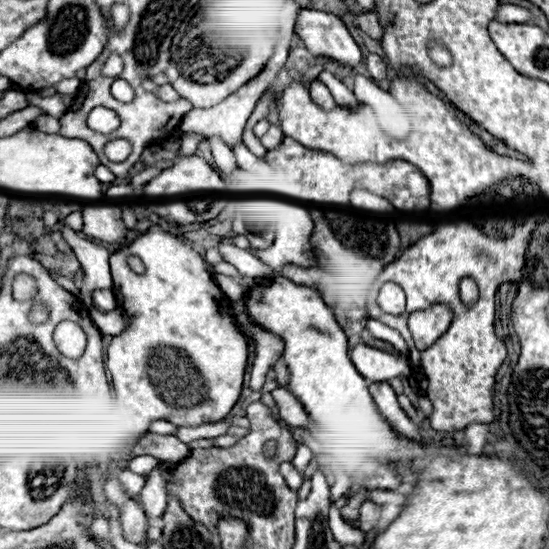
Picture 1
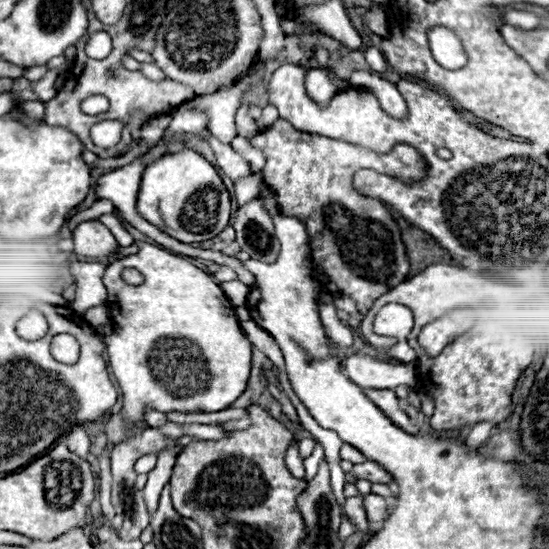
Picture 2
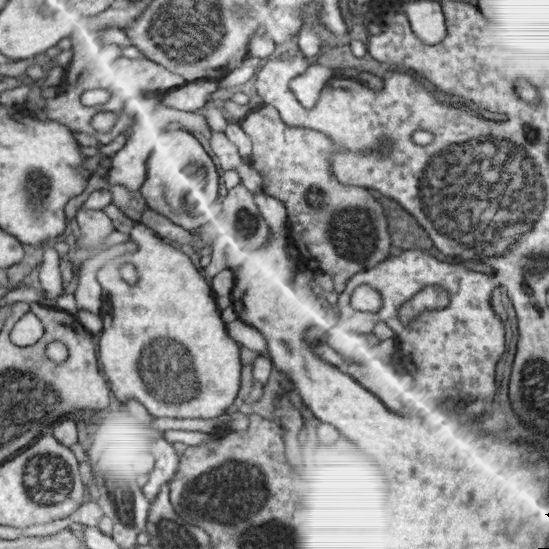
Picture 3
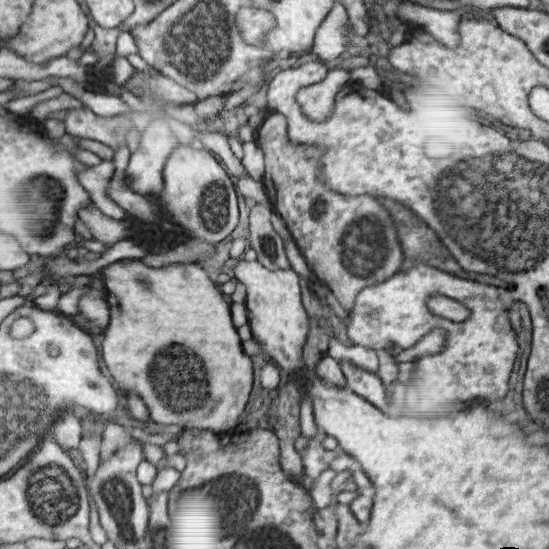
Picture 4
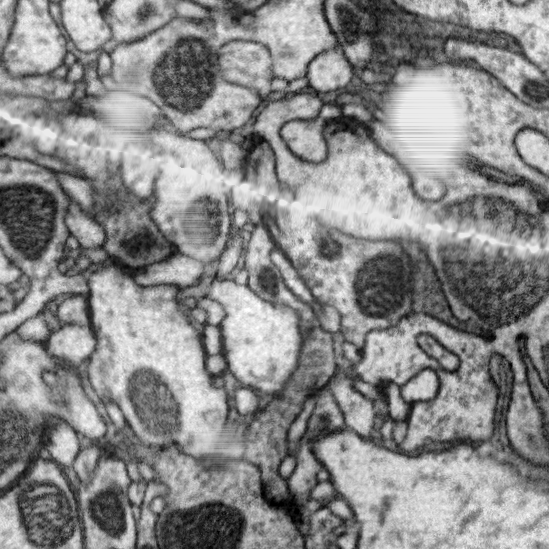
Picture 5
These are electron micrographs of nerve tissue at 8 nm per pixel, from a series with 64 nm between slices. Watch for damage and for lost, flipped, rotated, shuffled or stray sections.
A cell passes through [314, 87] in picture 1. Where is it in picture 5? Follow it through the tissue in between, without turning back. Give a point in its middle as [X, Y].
[305, 138]

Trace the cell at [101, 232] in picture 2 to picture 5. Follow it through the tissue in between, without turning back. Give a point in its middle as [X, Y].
[82, 227]

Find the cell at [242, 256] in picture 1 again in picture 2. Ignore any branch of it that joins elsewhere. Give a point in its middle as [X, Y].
[120, 188]

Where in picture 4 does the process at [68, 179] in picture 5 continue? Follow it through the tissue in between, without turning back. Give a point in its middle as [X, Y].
[95, 178]

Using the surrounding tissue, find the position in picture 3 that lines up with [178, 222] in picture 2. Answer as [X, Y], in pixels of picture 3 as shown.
[180, 206]

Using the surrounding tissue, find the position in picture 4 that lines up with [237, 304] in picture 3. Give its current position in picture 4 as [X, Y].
[255, 318]

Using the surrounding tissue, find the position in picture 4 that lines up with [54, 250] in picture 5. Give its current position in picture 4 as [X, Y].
[65, 237]

